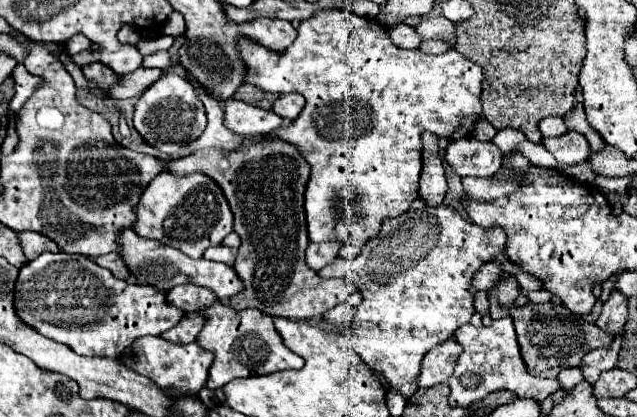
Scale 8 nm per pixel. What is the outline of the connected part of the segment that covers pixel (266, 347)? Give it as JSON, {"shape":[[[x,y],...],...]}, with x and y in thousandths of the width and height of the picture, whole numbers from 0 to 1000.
{"shape":[[[334,724],[331,734],[322,734],[312,743],[312,753],[322,763],[319,791],[309,806],[309,825],[331,839],[338,849],[338,863],[328,887],[328,916],[325,930],[341,935],[353,926],[366,906],[381,902],[403,902],[403,897],[425,897],[438,887],[469,887],[476,878],[476,859],[463,844],[457,844],[438,796],[429,782],[429,763],[416,758],[403,743],[369,743],[359,739],[356,724]]]}

